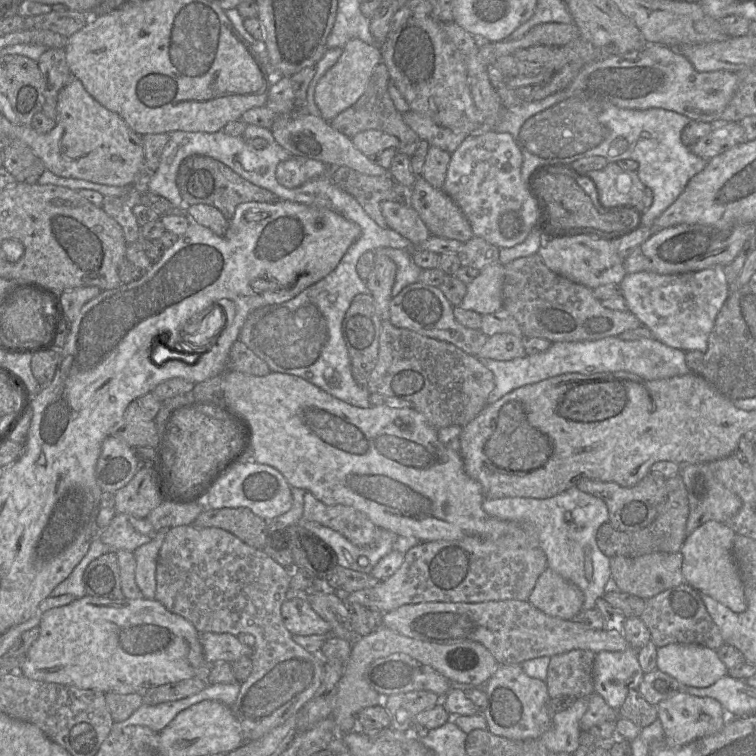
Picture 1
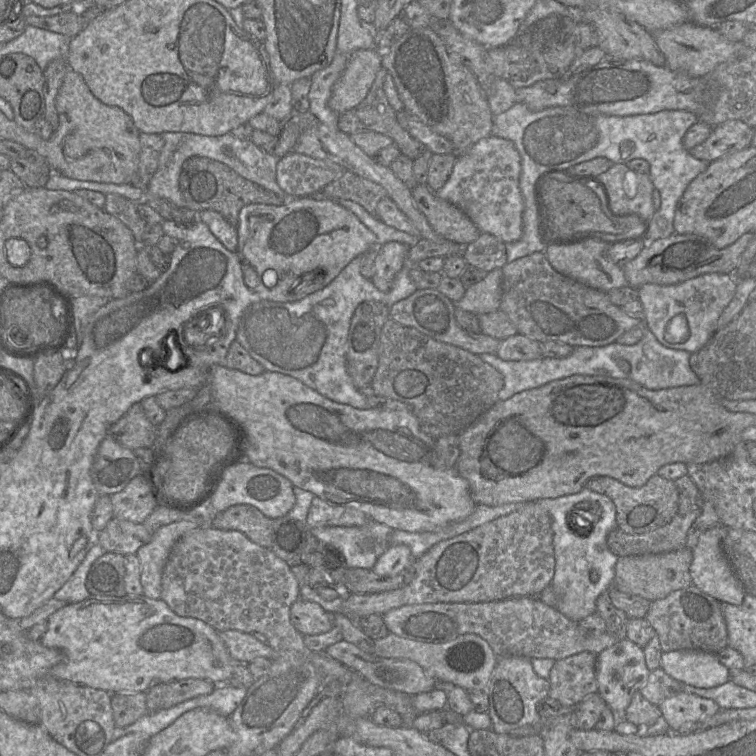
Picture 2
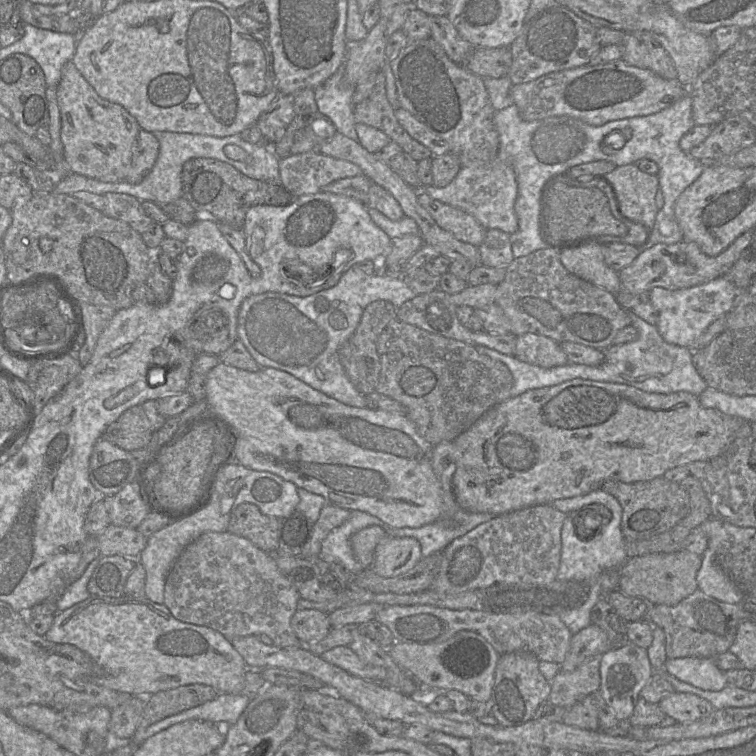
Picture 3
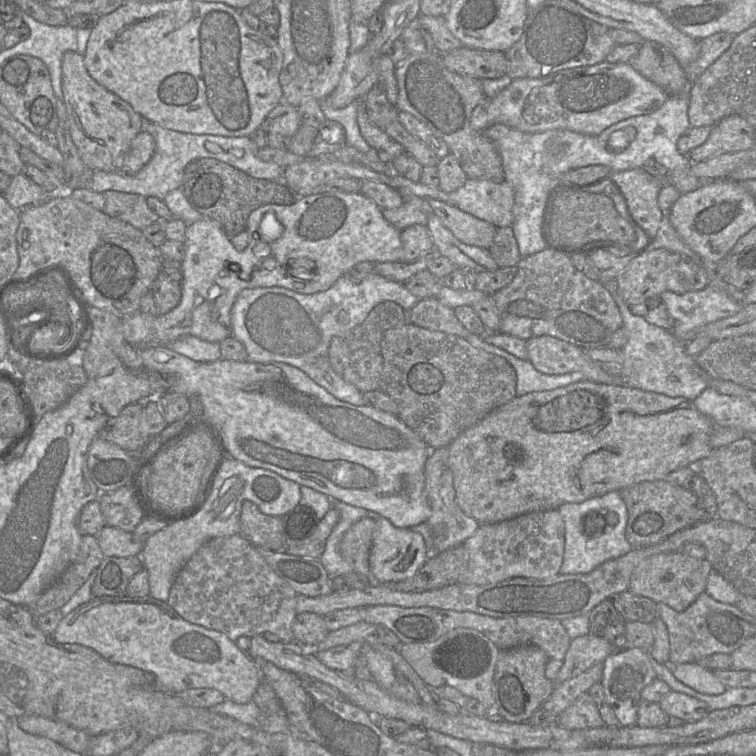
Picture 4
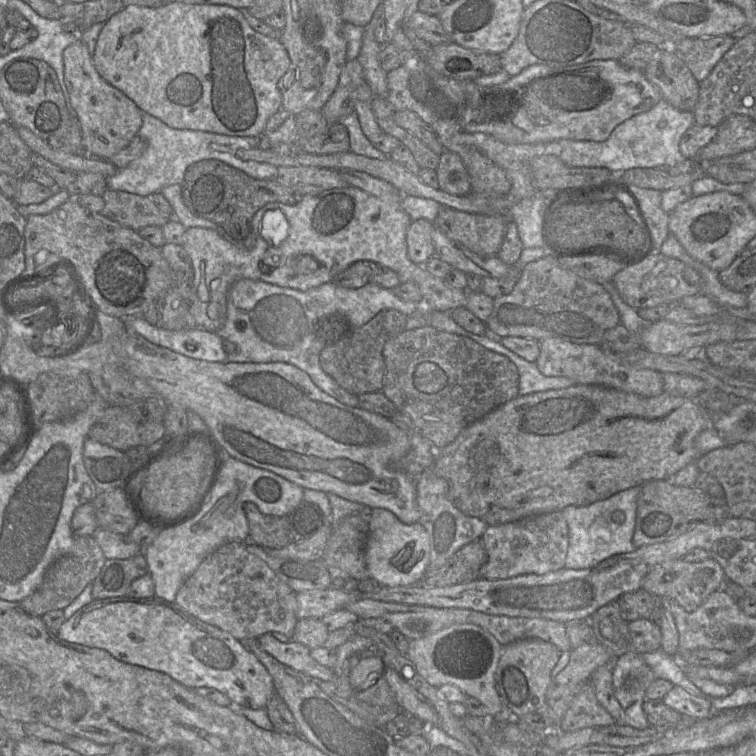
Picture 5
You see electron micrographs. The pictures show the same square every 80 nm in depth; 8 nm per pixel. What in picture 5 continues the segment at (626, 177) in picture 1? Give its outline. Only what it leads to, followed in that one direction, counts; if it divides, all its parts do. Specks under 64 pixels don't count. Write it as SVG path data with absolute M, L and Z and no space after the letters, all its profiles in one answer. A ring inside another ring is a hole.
M629 185L626 189L633 195L640 213L649 230L652 252L659 252L661 245L670 234L669 214L662 209L661 191Z

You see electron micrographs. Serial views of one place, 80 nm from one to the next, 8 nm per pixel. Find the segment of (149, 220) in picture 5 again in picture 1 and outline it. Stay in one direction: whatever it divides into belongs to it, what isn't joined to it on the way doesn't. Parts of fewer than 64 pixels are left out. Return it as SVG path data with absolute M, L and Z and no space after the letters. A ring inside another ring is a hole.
M104 196L102 209L121 226L127 245L140 240L140 226L126 198Z

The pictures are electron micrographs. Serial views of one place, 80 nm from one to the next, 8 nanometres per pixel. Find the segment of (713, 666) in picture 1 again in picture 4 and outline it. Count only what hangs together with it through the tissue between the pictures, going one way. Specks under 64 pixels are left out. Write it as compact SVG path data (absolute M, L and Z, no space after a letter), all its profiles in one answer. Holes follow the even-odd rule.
M697 662L669 664L669 668L679 681L700 693L720 695L727 689L715 677L713 671L704 668Z

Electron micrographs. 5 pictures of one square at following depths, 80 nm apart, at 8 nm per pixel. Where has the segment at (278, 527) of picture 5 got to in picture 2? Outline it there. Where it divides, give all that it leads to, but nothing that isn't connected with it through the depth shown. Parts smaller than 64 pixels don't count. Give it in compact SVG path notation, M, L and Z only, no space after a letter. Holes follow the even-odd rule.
M233 505L217 513L211 527L239 531L264 548L272 545L274 520L251 505Z

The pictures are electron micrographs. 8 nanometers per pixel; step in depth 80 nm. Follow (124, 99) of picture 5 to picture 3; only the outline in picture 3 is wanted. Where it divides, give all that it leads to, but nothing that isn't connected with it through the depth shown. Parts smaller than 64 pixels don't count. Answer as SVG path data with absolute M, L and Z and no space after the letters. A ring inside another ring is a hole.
M72 60L62 68L57 87L63 156L70 172L102 182L125 181L129 173L140 126L121 105L100 97Z

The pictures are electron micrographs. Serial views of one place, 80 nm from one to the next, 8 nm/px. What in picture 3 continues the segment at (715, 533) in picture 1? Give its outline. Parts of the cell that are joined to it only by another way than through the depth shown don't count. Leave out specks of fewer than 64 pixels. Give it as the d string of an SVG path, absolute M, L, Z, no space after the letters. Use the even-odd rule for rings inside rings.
M708 548L701 556L702 564L697 573L698 589L706 595L729 604L742 604L745 596L728 574L716 563Z

